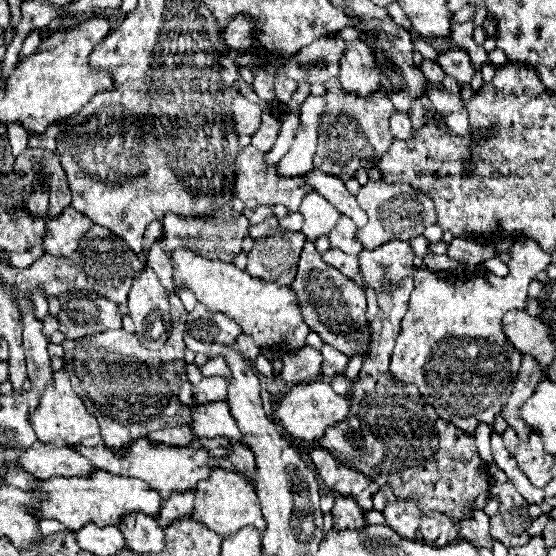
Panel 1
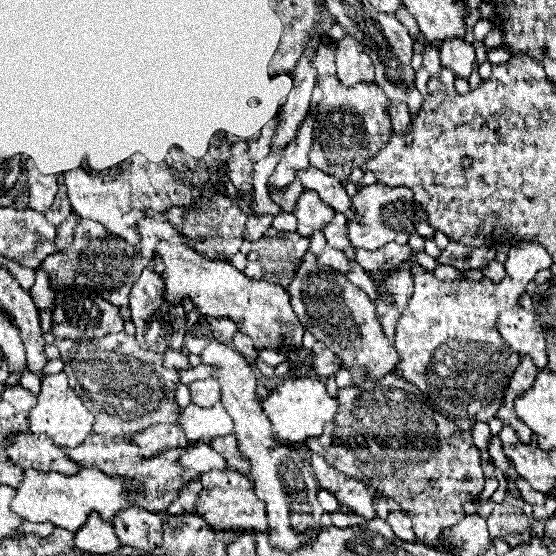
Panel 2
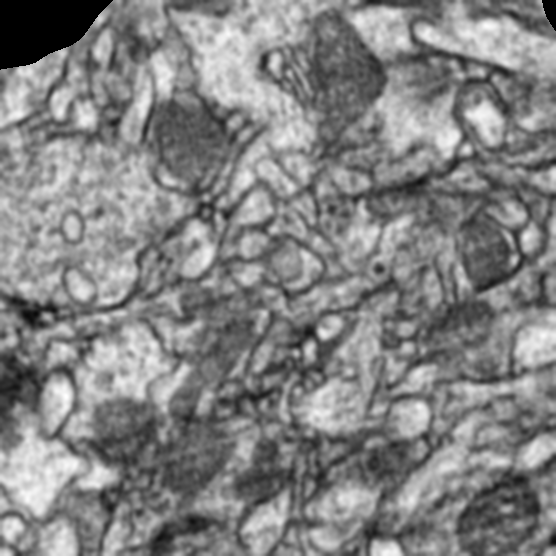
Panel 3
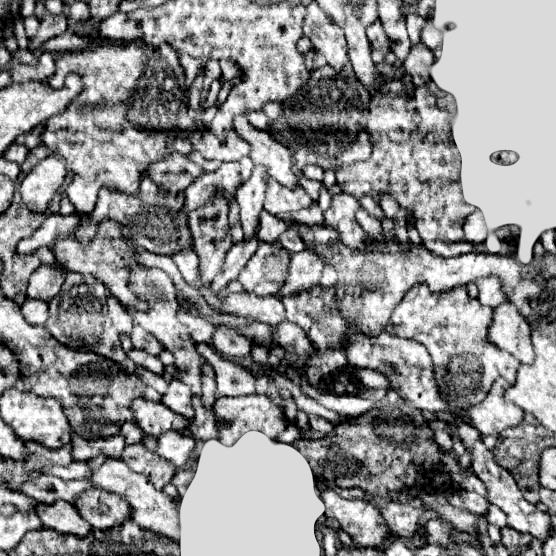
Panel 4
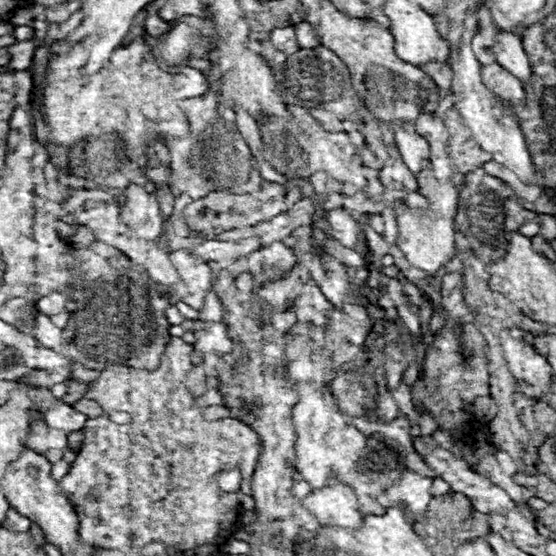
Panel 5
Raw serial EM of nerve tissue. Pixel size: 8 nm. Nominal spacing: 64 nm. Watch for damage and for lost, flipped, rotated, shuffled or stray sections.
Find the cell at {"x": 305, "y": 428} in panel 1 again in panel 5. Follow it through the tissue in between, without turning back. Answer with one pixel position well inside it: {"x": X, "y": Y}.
{"x": 427, "y": 237}

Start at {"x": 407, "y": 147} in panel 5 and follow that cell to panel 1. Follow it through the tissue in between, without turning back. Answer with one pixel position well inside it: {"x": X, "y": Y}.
{"x": 209, "y": 421}

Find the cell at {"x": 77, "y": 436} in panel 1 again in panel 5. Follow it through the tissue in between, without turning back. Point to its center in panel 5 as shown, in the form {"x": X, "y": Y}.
{"x": 416, "y": 41}

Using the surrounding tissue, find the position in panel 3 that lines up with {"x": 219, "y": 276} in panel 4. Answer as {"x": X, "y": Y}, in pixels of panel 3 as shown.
{"x": 342, "y": 258}

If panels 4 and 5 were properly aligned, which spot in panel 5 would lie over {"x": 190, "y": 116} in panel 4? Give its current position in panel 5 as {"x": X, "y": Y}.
{"x": 114, "y": 191}

